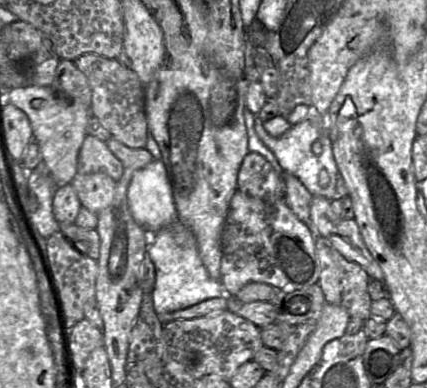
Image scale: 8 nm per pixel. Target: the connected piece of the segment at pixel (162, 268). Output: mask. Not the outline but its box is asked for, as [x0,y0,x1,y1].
[147,221,226,315]

